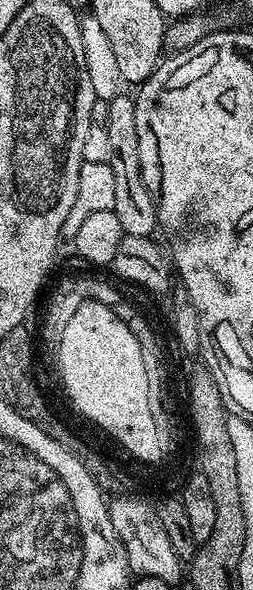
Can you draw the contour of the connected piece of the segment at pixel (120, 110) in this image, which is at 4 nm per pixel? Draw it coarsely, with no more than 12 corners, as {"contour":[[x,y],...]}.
{"contour":[[136,100],[108,103],[106,162],[114,209],[130,237],[157,234],[156,202],[138,161]]}

